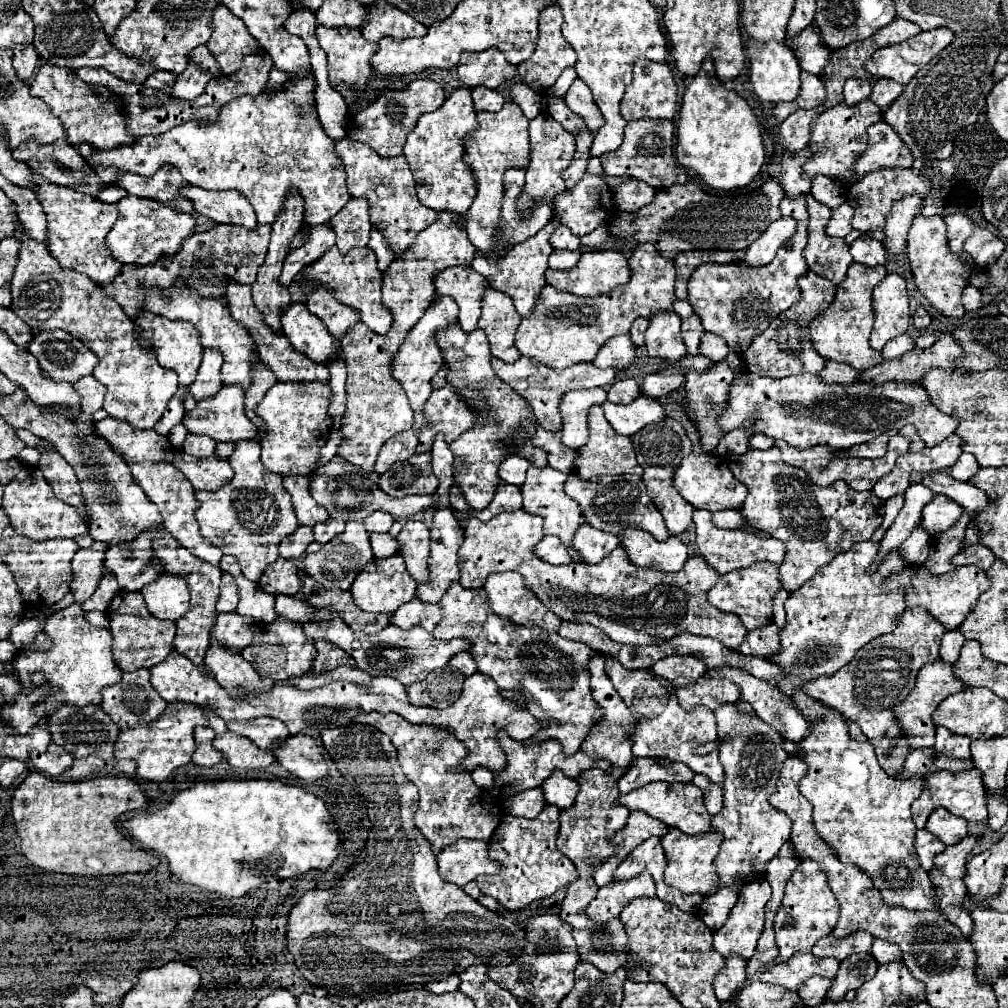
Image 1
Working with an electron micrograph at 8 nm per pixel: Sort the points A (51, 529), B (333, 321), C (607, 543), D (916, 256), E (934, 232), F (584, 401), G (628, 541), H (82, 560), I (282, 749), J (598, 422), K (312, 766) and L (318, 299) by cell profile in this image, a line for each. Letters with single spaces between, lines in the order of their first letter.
A
B L
C
D E
F
G
H
I K
J

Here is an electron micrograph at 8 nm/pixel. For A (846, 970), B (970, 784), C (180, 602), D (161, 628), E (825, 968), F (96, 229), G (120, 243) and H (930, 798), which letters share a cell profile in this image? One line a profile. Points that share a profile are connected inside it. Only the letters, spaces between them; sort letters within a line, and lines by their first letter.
A
B H
C
D
E
F
G

